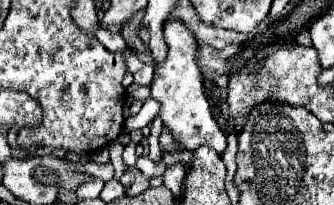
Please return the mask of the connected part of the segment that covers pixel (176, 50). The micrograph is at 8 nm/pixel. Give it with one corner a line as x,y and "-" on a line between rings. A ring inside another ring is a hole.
167,19
163,33
169,53
165,63
157,71
155,81
151,83
151,97
155,97
161,103
159,115
163,123
171,129
175,141
179,141
183,147
193,151
199,145
207,145
209,149
215,149
219,155
223,155
227,147
227,139
211,115
211,107
203,91
203,77
197,65
197,51
201,43
195,39
191,29
179,19

